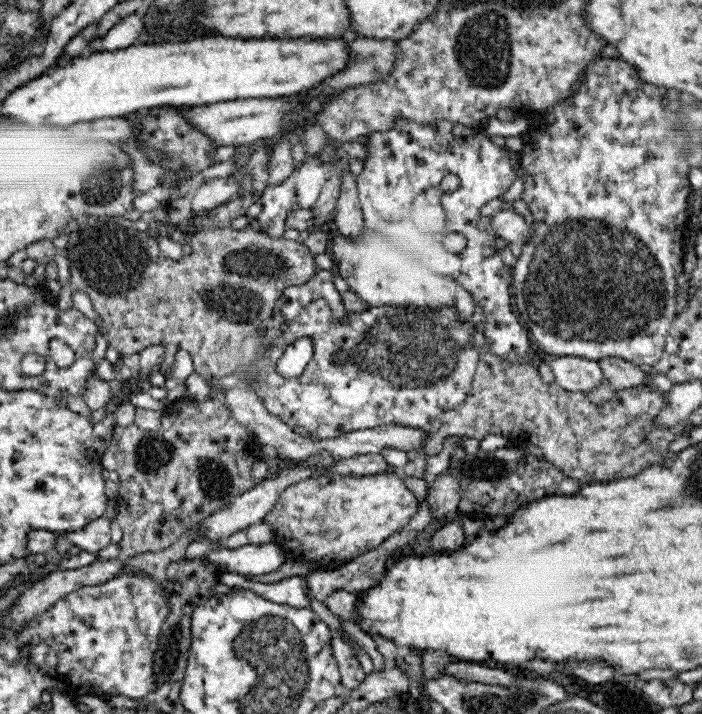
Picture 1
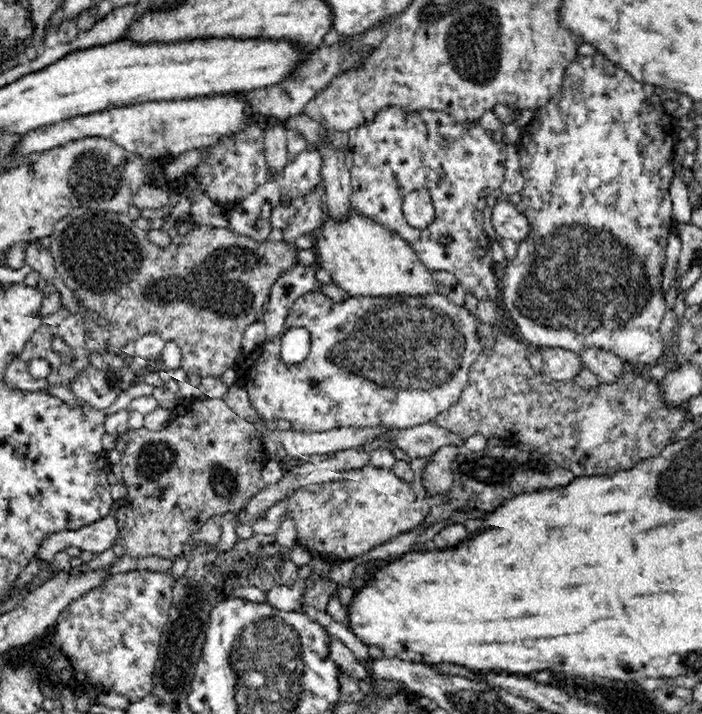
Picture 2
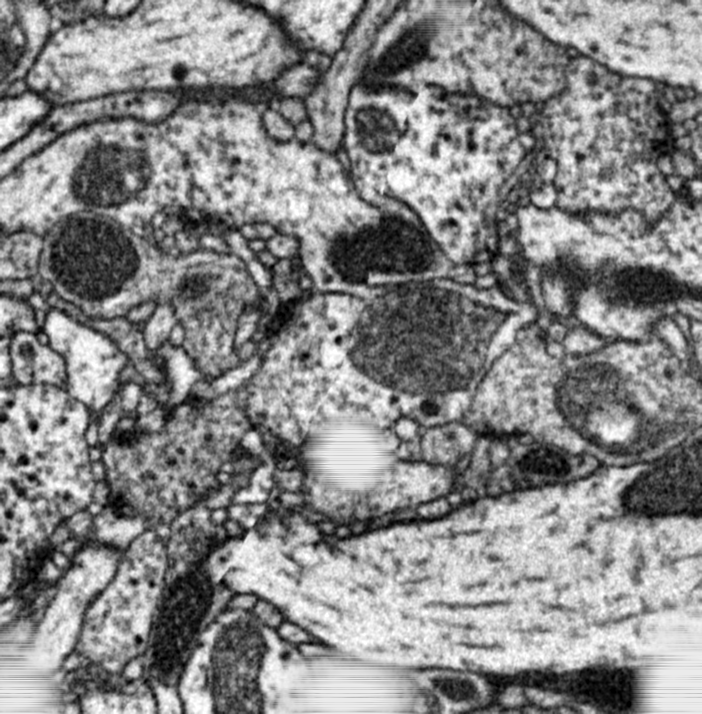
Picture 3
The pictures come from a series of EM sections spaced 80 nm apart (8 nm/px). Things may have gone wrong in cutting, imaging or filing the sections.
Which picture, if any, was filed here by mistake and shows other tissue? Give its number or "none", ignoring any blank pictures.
none

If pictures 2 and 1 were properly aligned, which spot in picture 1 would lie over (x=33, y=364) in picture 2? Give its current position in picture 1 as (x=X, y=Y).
(x=25, y=361)

